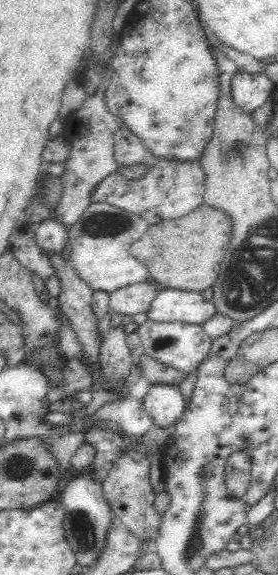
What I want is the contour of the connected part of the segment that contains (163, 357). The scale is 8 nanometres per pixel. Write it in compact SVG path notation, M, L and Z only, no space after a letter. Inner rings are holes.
M147 320L137 328L142 341L143 354L149 356L163 365L183 372L185 377L197 370L201 361L207 357L211 347L211 337L203 330L201 324L174 322L157 322Z

